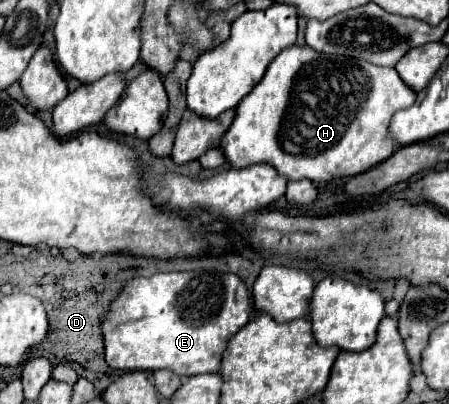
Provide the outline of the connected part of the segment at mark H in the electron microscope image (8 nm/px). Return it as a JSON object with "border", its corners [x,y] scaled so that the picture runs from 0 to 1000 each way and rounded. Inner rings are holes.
{"border":[[[653,109],[599,158],[586,198],[532,252],[492,366],[519,416],[604,406],[639,446],[684,441],[715,455],[791,436],[875,381],[862,312],[880,277],[920,252],[924,228],[898,213],[875,168]]]}

